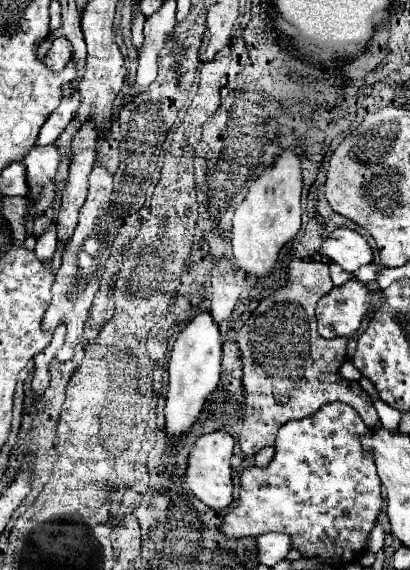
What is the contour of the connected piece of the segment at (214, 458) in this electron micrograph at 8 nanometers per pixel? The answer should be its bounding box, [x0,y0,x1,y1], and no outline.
[186,431,234,509]

